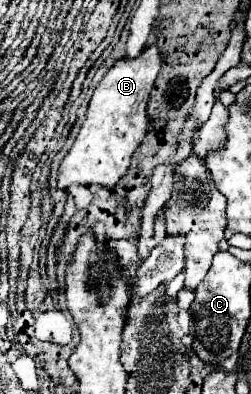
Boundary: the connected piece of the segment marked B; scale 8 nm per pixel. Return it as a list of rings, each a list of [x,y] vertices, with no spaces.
[[[157,46],[145,48],[133,60],[115,62],[101,82],[95,86],[91,102],[85,112],[83,126],[65,154],[57,170],[57,186],[67,190],[73,184],[83,186],[115,186],[117,180],[127,172],[131,154],[141,144],[147,132],[147,100],[153,88],[153,82],[159,74],[161,56]]]

